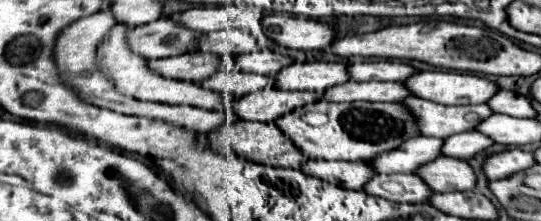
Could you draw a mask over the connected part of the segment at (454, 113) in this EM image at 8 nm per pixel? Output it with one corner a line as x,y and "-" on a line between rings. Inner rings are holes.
415,96
403,100
403,104
407,104
407,108
417,116
423,136
437,136
437,138
475,130
475,126
481,124
481,120
495,114
487,104
443,106

